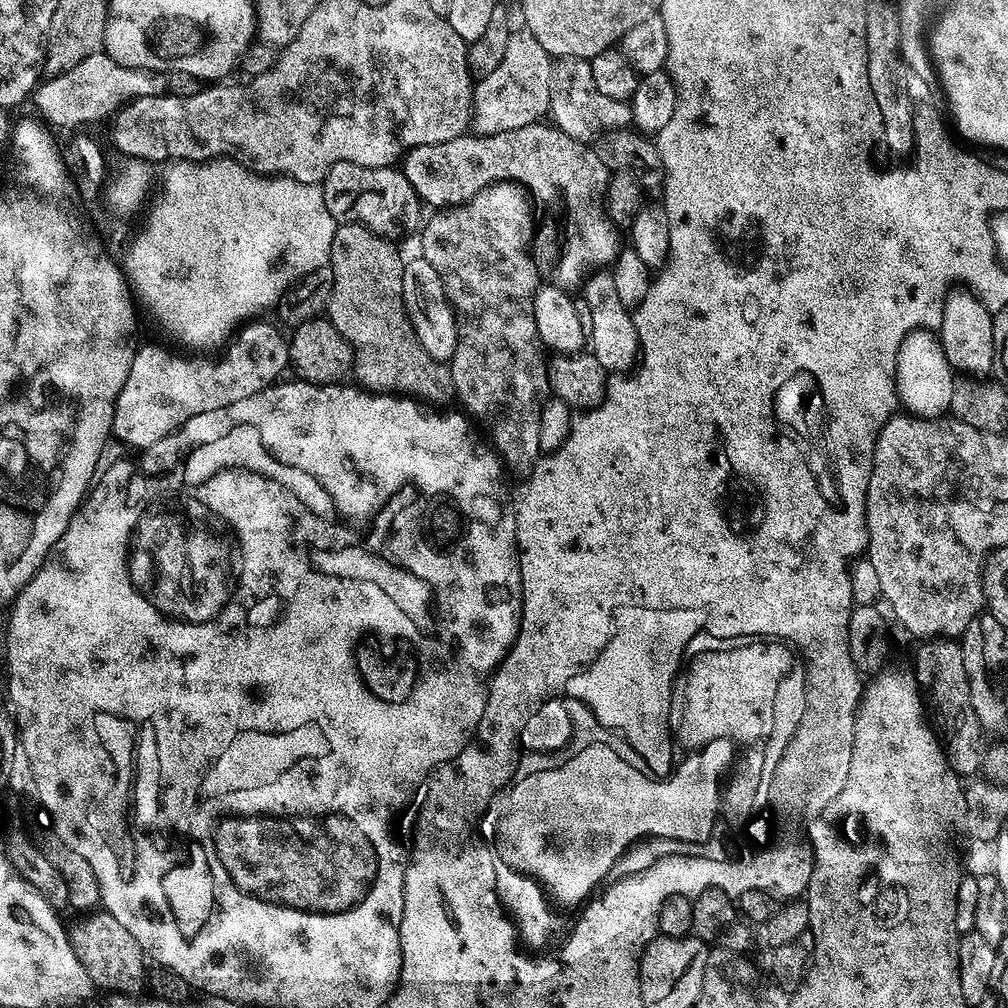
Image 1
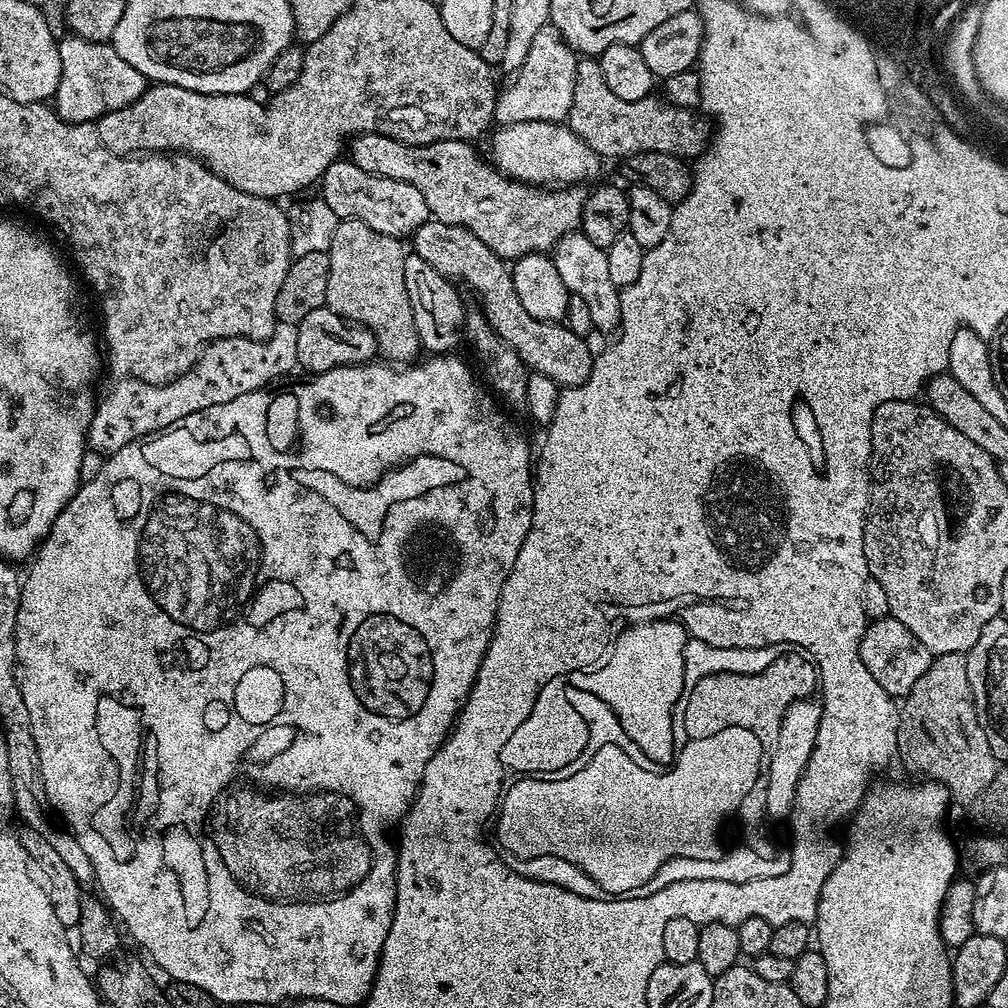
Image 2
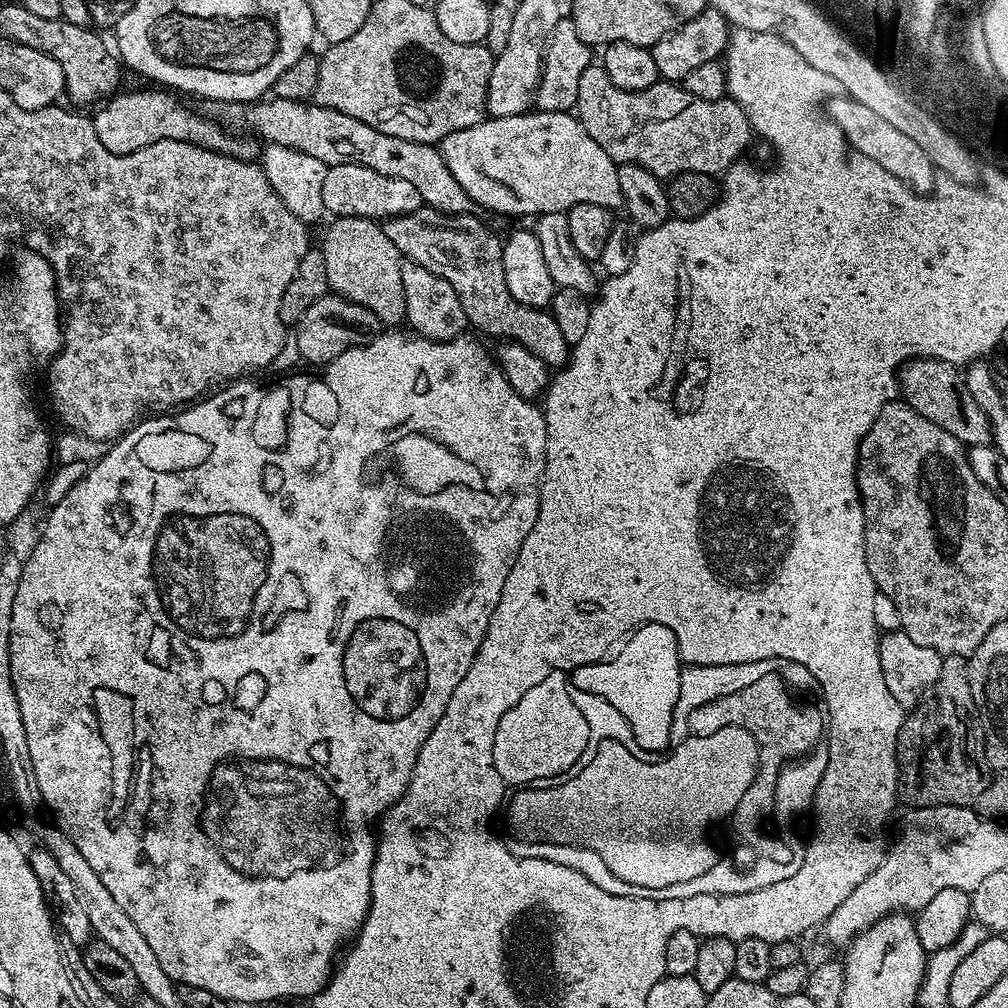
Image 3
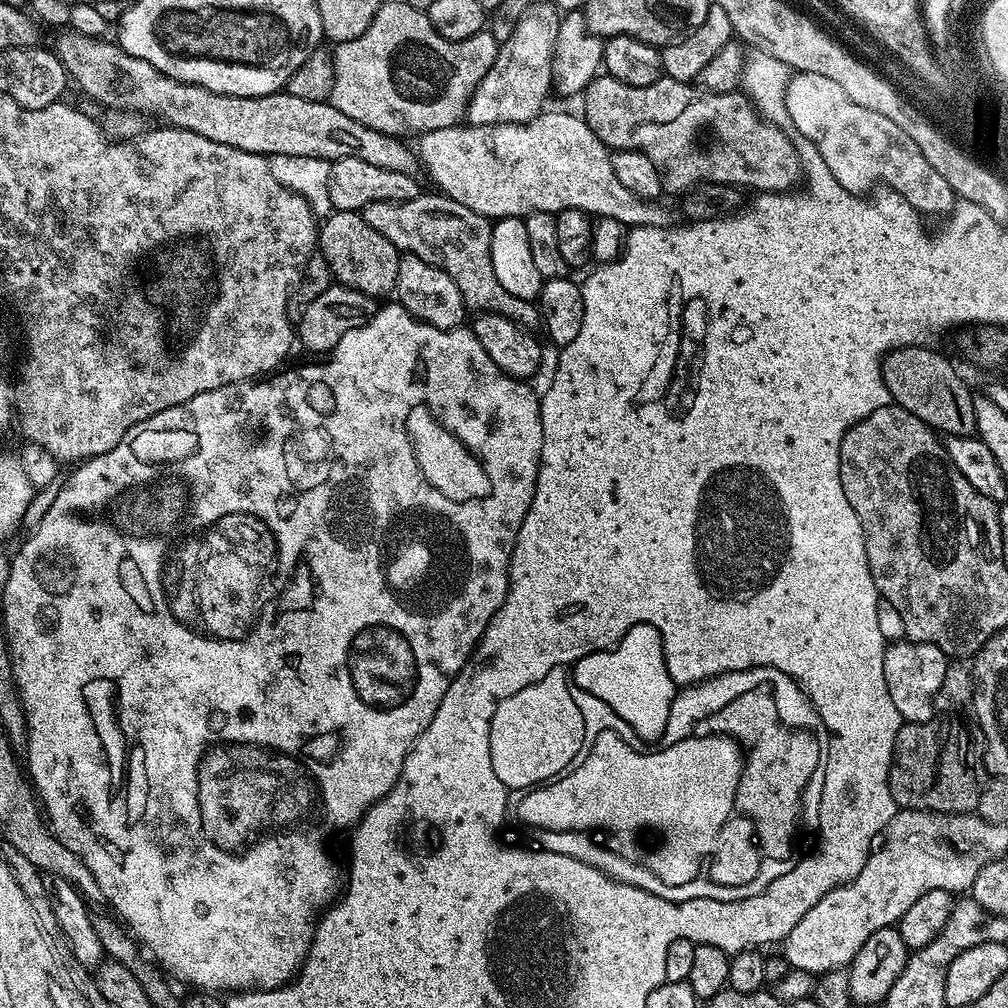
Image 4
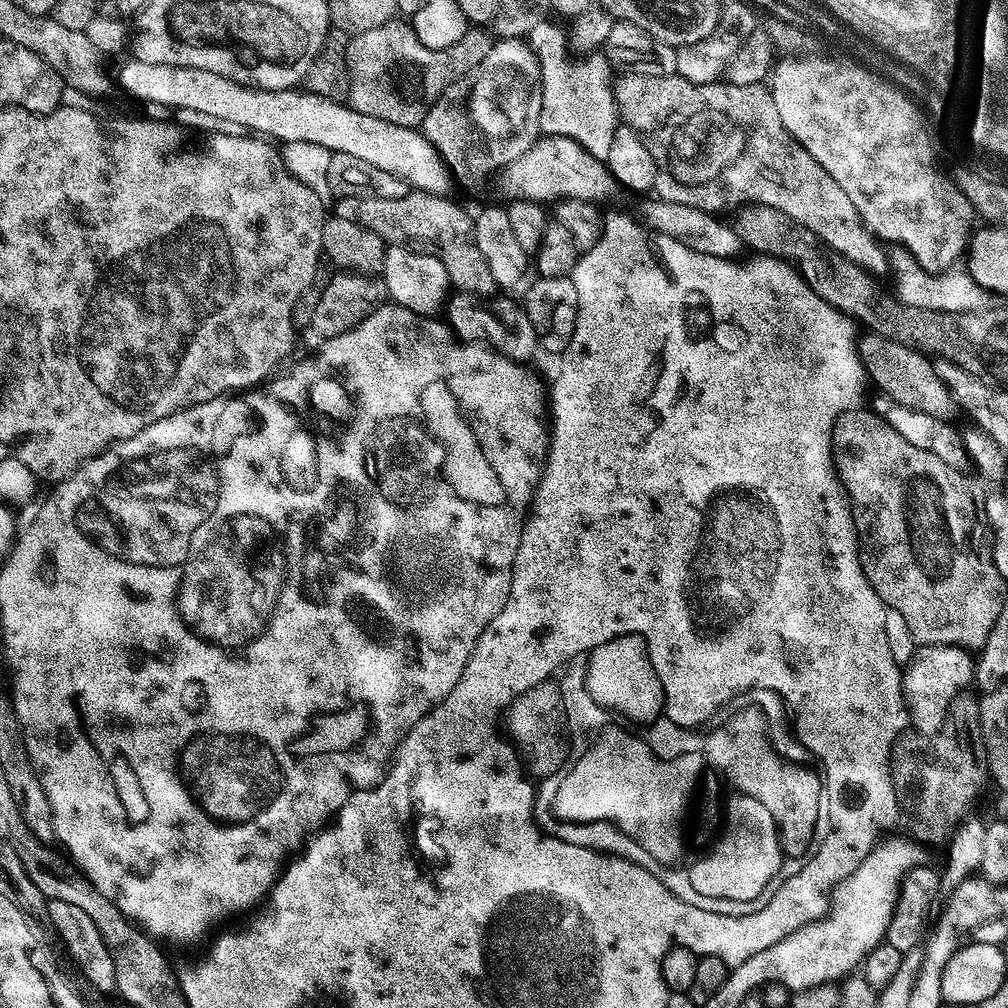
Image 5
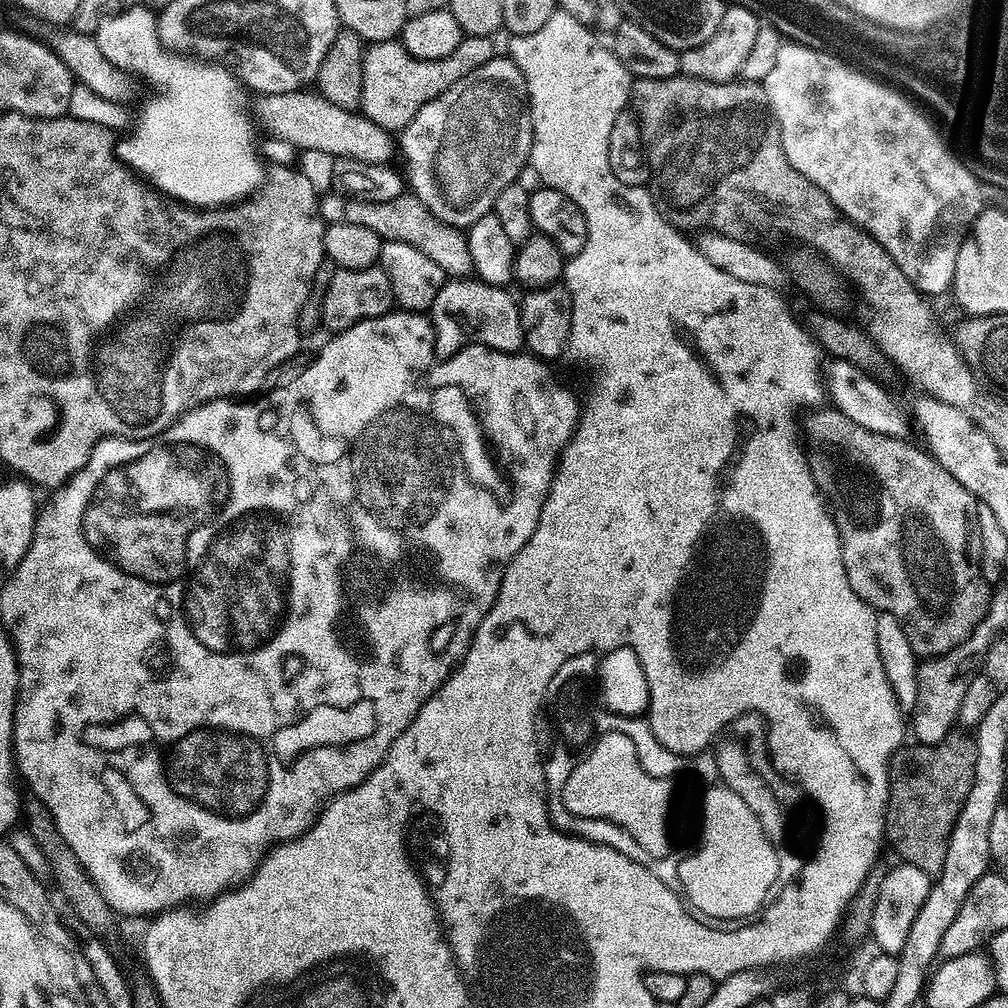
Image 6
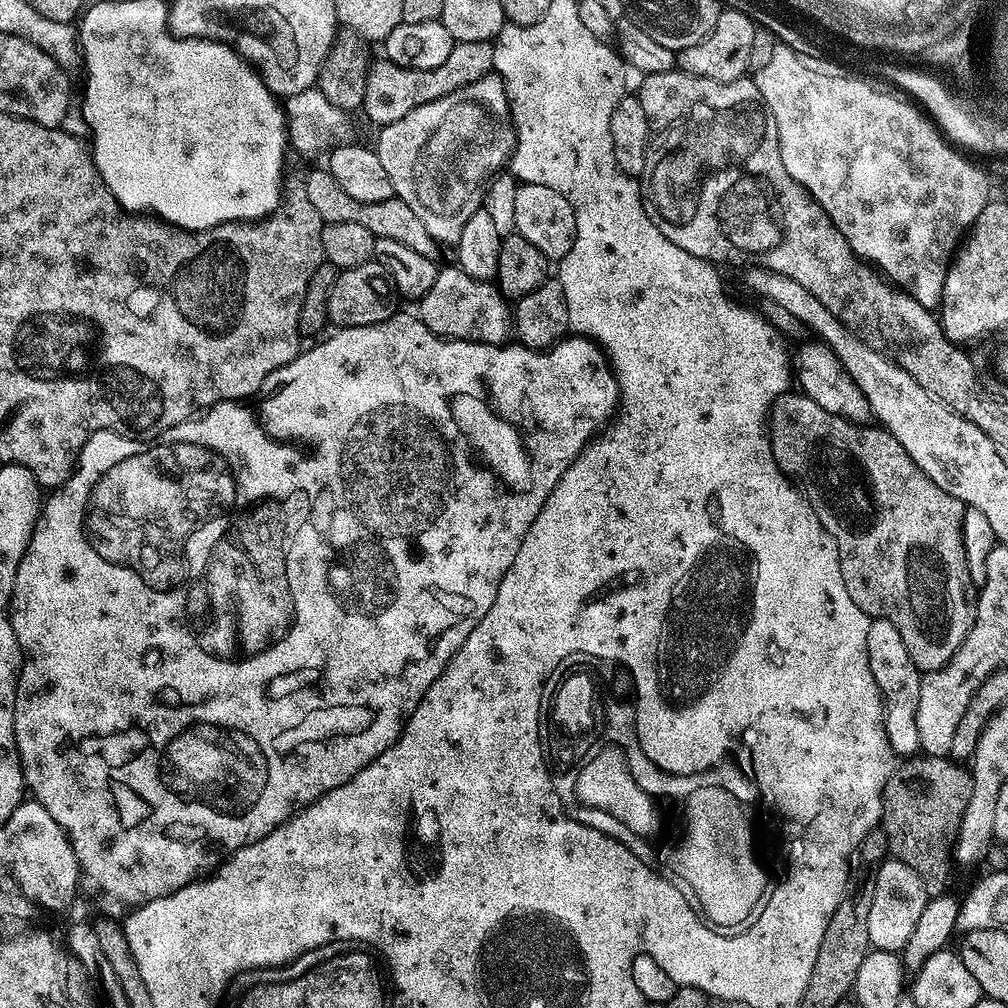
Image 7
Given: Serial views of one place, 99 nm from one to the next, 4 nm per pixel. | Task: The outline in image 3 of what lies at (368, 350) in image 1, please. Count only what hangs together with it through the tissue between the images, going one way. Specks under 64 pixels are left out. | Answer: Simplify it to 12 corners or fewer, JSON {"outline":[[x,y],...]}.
{"outline":[[341,216],[322,243],[329,289],[403,325],[404,260],[375,220]]}

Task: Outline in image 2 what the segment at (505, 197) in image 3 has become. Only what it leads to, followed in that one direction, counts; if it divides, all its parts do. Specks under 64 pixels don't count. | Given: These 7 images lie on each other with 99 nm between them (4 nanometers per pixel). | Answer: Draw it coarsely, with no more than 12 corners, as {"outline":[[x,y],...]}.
{"outline":[[567,123],[506,124],[491,163],[529,186],[601,179]]}

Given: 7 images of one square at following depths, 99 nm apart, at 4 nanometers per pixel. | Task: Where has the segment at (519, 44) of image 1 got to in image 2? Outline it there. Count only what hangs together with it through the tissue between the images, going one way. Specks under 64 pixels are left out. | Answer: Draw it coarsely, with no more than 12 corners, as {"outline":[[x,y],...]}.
{"outline":[[550,22],[499,89],[497,125],[567,121],[577,53]]}

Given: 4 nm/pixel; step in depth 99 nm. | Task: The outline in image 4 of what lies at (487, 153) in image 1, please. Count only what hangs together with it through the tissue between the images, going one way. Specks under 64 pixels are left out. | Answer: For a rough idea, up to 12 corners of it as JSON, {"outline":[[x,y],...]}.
{"outline":[[61,31],[96,104],[269,158],[362,158],[407,172],[395,136],[287,90],[184,84],[119,43]]}

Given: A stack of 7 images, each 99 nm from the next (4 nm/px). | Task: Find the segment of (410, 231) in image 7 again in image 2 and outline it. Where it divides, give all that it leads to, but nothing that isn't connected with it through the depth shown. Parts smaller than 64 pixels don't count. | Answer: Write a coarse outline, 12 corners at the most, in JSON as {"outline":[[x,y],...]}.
{"outline":[[429,218],[411,251],[464,280],[526,369],[561,388],[594,359],[563,322],[530,318],[509,265],[462,226]]}

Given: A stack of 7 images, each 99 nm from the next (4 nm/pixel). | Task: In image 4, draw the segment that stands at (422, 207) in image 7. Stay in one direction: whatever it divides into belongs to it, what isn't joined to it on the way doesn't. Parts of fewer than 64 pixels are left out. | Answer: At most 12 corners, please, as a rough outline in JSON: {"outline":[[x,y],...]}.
{"outline":[[536,3],[468,99],[469,125],[545,111],[561,13]]}

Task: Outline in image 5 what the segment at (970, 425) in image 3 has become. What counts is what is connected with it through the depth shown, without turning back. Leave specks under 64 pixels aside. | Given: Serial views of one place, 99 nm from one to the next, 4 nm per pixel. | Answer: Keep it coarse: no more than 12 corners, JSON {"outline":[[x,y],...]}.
{"outline":[[873,332],[858,341],[888,400],[951,421],[956,400],[923,352]]}

